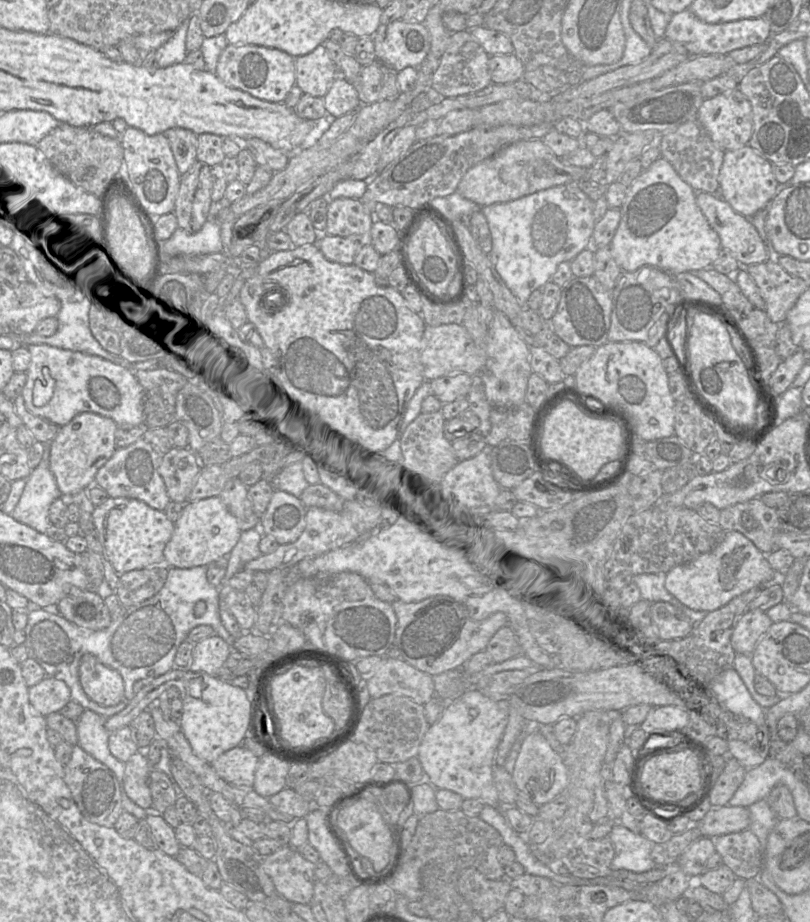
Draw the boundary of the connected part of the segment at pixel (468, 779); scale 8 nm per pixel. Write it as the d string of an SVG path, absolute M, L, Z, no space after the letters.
M475 689L447 701L442 716L429 726L418 748L417 758L426 780L434 788L453 791L463 799L475 799L483 805L500 807L493 769L508 720L508 708L507 701L495 703Z

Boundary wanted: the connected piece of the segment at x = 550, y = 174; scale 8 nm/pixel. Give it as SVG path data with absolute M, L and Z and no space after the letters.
M540 139L522 140L468 169L458 184L457 192L481 207L488 206L516 200L553 186L588 180L588 170L564 163Z

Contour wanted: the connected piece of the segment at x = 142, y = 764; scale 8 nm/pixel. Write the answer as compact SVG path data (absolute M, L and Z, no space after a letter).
M139 750L125 762L123 782L126 794L143 809L149 809L152 804L149 788L150 771L151 763Z

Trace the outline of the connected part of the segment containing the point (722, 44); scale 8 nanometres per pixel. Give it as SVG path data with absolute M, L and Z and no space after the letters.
M685 9L671 16L664 37L681 43L690 57L699 55L727 55L729 52L752 45L765 44L772 36L771 29L763 17L740 19L724 23L707 23Z

